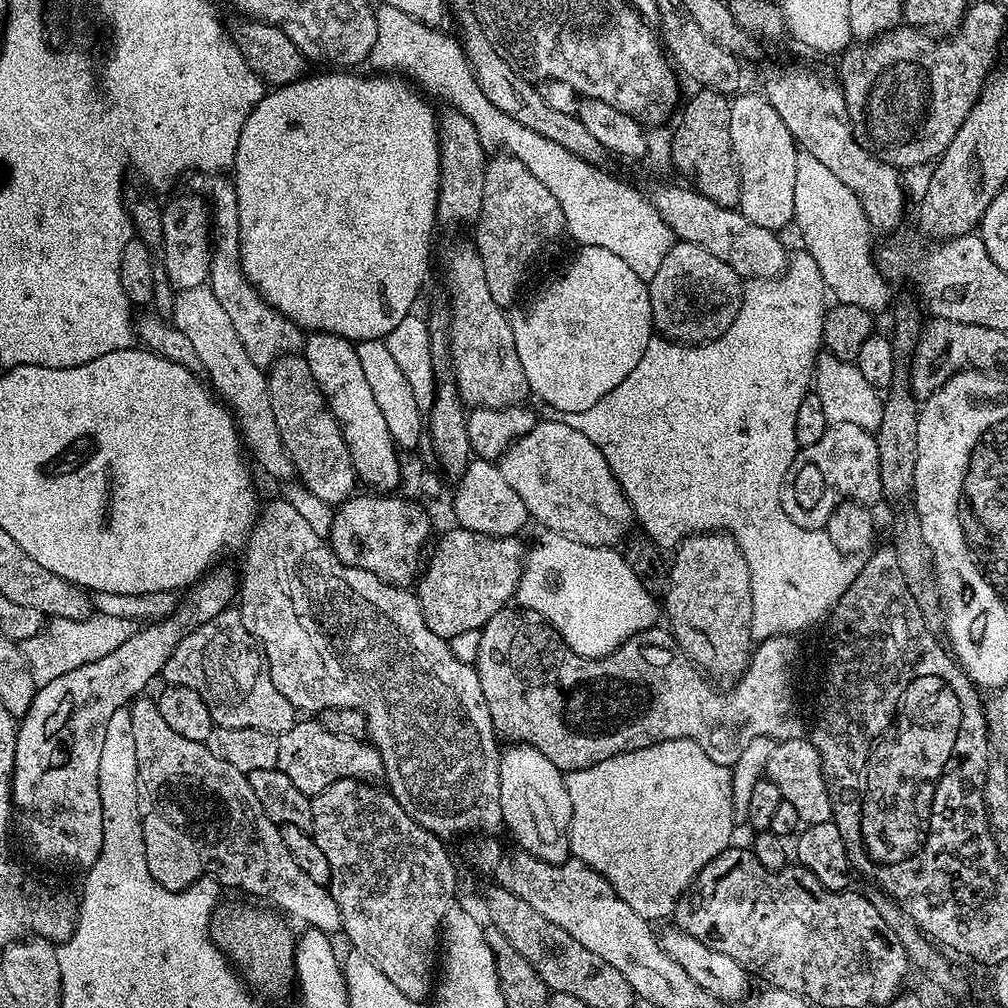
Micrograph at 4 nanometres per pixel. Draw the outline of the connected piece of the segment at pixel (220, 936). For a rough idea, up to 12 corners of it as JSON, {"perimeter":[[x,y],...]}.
{"perimeter":[[217,907],[212,941],[253,993],[293,995],[297,933],[279,911]]}

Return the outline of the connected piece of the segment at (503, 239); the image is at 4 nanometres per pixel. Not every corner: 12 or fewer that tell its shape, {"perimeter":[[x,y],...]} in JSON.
{"perimeter":[[518,162],[486,164],[474,243],[490,295],[517,303],[566,229],[558,198]]}

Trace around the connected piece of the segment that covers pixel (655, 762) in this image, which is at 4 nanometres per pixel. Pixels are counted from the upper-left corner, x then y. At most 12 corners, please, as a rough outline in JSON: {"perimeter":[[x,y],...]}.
{"perimeter":[[777,741],[567,773],[568,847],[649,922],[747,825]]}

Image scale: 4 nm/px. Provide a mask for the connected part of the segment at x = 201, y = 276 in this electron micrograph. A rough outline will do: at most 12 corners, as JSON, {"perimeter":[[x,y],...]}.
{"perimeter":[[203,195],[162,208],[162,276],[179,291],[212,270]]}

